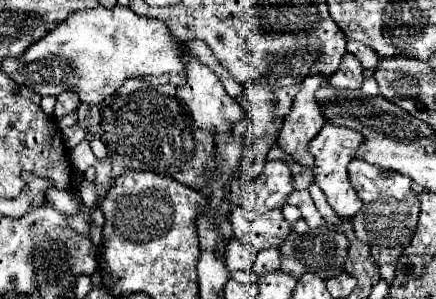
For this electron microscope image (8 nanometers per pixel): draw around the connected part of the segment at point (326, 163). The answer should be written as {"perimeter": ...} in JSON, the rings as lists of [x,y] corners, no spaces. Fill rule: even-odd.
{"perimeter":[[[324,123],[324,127],[320,129],[320,133],[316,135],[316,139],[312,139],[312,143],[308,145],[312,155],[314,155],[314,179],[320,185],[320,189],[326,195],[326,201],[332,205],[332,209],[340,215],[340,217],[352,217],[360,207],[362,207],[362,199],[358,197],[356,189],[352,187],[350,179],[348,179],[348,163],[356,157],[358,147],[364,143],[364,137],[358,135],[352,129],[344,129],[344,127],[336,127],[332,123]]]}

